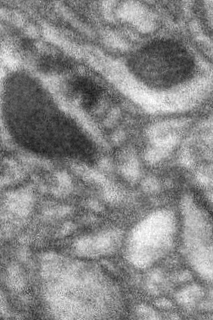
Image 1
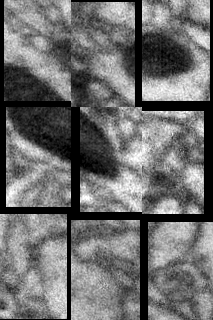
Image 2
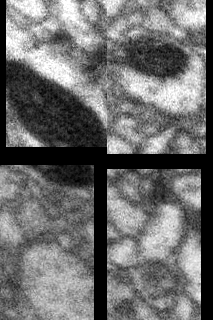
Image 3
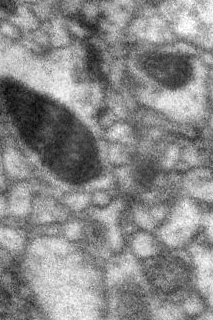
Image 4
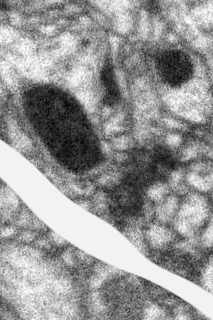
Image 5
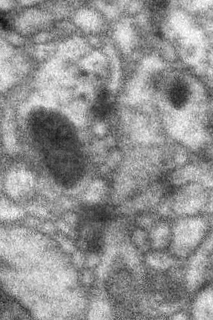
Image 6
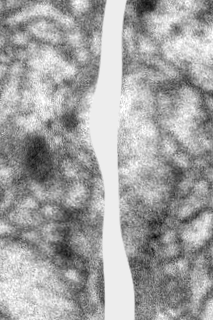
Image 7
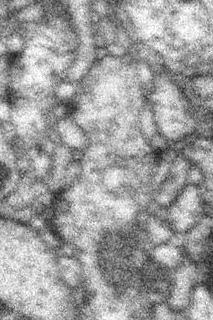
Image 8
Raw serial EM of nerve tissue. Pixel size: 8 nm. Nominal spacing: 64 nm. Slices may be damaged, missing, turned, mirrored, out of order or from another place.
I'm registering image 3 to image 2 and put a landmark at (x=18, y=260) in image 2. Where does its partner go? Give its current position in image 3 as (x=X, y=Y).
(x=9, y=267)

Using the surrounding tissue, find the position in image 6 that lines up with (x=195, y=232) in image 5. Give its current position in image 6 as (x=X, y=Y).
(x=189, y=254)

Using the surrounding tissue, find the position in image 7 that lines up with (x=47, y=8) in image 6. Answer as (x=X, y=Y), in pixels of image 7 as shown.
(x=16, y=22)

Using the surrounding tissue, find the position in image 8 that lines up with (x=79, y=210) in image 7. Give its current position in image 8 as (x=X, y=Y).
(x=78, y=195)

